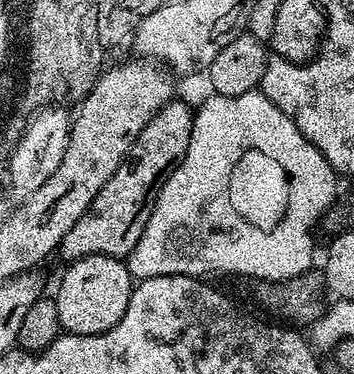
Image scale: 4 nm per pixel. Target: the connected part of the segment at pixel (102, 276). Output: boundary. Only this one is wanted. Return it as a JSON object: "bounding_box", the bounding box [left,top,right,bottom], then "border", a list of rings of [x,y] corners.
{"bounding_box":[54,254,135,334],"border":[[[89,254],[83,258],[73,259],[70,266],[62,274],[58,282],[58,294],[54,298],[56,308],[60,312],[60,324],[63,331],[68,334],[99,334],[108,332],[124,316],[128,308],[130,293],[134,291],[135,279],[130,276],[130,269],[125,261],[120,258],[113,258],[107,254]]]}

